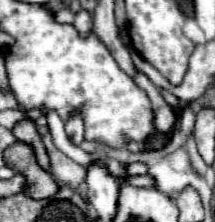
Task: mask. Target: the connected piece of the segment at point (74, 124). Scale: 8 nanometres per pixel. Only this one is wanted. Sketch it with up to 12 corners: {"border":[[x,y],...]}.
{"border":[[80,116],[66,120],[66,134],[76,146],[84,140]]}

